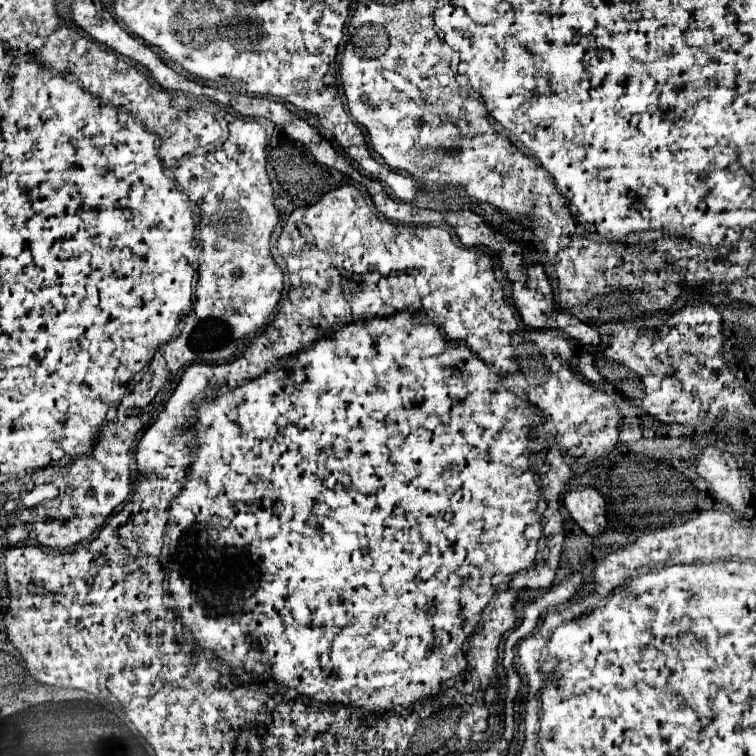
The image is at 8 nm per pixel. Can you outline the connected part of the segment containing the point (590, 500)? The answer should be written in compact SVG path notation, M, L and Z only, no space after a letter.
M575 487L565 495L565 507L575 519L575 523L591 537L601 535L607 529L607 511L605 511L605 499L599 491L587 487L579 489Z

